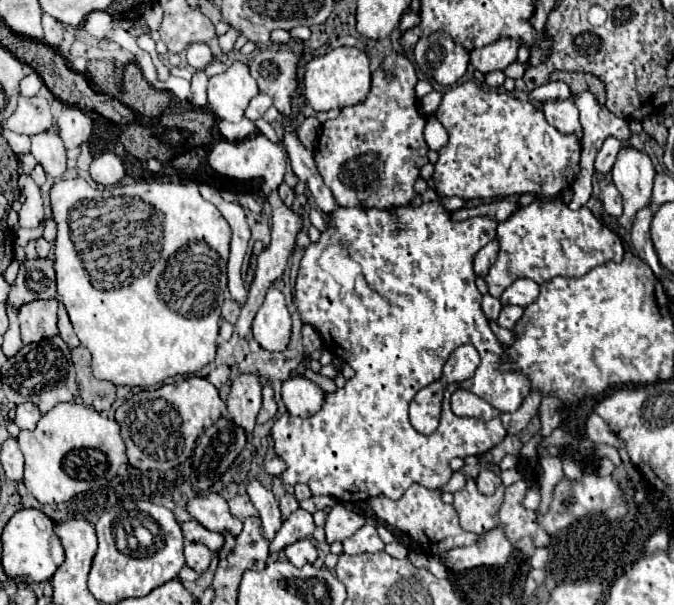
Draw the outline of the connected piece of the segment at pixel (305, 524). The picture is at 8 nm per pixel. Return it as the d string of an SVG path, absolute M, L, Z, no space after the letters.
M297 508L281 526L281 530L275 534L273 542L269 544L269 550L271 552L279 552L283 548L287 548L289 544L301 540L301 538L311 538L315 530L315 524L313 524L313 516L307 512L307 510L301 510Z

